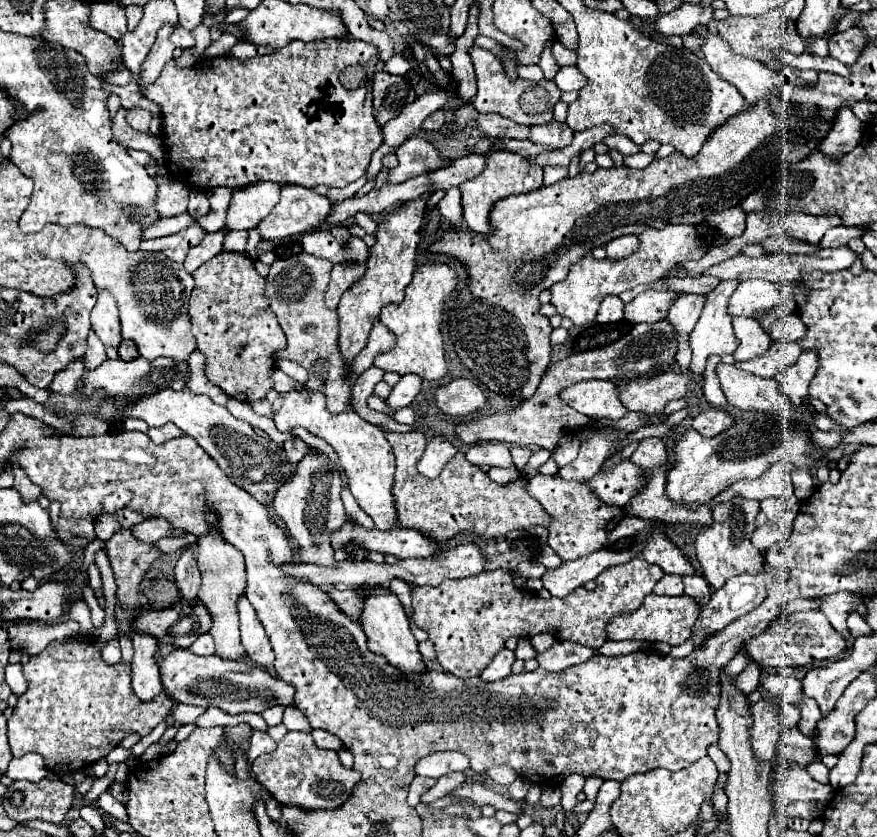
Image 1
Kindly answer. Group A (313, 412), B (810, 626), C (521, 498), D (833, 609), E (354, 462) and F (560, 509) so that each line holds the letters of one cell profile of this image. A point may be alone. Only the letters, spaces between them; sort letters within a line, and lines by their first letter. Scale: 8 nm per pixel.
A E
B
C
D
F

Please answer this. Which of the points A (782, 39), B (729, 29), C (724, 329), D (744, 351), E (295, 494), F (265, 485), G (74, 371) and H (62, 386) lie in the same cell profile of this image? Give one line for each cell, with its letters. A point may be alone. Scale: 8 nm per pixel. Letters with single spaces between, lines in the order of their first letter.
A B
C
D
E
F
G H

